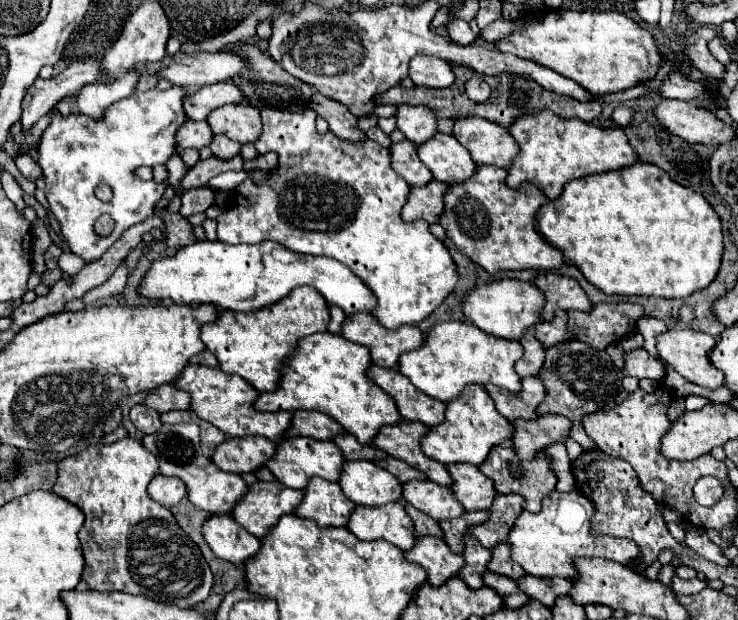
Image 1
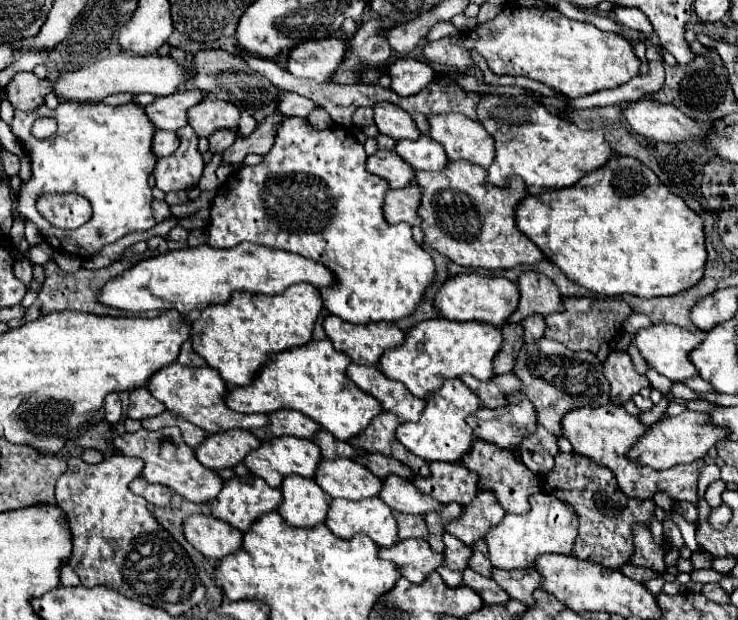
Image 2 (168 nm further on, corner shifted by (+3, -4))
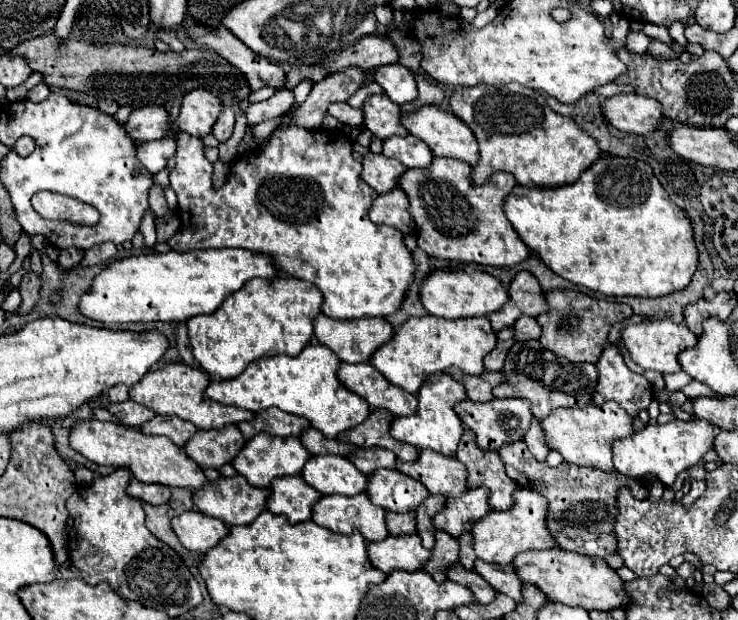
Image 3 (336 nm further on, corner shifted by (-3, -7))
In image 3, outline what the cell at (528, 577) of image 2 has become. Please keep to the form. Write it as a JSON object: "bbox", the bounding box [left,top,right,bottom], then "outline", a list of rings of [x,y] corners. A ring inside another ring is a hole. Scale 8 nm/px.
{"bbox":[475,560,523,602],"outline":[[[475,560],[475,572],[479,572],[497,592],[511,596],[515,602],[523,600],[521,588],[523,580],[519,580],[513,564],[487,564],[483,560]]]}

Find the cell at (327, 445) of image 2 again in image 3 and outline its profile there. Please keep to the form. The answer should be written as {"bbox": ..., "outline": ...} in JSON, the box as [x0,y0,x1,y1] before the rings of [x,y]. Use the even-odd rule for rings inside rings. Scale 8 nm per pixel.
{"bbox":[299,428,327,454],"outline":[[[307,428],[307,432],[303,432],[303,436],[299,436],[303,446],[309,450],[309,454],[327,454],[327,448],[323,446],[323,434],[315,428]]]}

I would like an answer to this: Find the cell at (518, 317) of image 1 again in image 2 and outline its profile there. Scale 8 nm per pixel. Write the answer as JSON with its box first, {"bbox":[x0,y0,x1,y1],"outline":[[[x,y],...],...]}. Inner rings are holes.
{"bbox":[435,273,519,327],"outline":[[[461,273],[451,275],[435,293],[435,309],[441,317],[449,321],[483,321],[495,327],[501,327],[507,317],[517,309],[519,289],[505,277],[479,275],[479,273]]]}

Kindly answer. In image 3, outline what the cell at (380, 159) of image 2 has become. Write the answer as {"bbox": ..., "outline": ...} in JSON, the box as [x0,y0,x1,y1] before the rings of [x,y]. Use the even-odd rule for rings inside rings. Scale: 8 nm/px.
{"bbox":[361,152,407,194],"outline":[[[369,152],[363,158],[363,172],[361,178],[375,188],[379,194],[389,192],[391,188],[399,186],[399,178],[403,176],[407,168],[403,168],[403,164],[399,164],[399,160],[391,160],[383,154],[373,154]]]}

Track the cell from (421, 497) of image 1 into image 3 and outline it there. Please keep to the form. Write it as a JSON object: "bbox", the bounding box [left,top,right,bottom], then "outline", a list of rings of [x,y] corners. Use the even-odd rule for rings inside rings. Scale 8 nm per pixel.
{"bbox":[367,470,429,512],"outline":[[[377,470],[369,478],[367,496],[373,504],[391,510],[391,512],[413,512],[423,500],[427,500],[429,492],[411,476],[401,474],[399,470]]]}

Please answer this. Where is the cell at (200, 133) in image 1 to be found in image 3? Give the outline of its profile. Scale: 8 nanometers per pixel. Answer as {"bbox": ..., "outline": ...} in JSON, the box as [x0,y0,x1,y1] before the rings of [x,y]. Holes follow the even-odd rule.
{"bbox":[137,136,177,174],"outline":[[[167,136],[155,142],[143,142],[141,146],[137,146],[137,158],[151,174],[157,174],[159,170],[165,168],[167,160],[175,156],[175,150],[177,150],[175,138]]]}

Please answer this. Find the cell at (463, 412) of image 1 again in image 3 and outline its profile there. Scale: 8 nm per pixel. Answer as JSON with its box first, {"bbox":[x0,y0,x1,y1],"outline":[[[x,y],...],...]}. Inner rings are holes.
{"bbox":[391,374,467,456],"outline":[[[433,374],[423,382],[417,398],[419,398],[417,414],[395,418],[391,424],[391,436],[399,442],[415,446],[417,450],[429,448],[443,456],[455,456],[455,448],[463,436],[463,422],[455,412],[455,404],[467,400],[467,392],[463,392],[463,384],[459,384],[459,380],[451,378],[449,374]]]}

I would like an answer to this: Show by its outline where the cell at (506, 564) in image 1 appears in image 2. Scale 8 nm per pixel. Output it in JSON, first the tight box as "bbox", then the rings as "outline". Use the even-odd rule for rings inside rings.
{"bbox":[469,539,493,577],"outline":[[[483,539],[475,541],[475,543],[471,545],[471,549],[473,549],[473,555],[469,557],[469,569],[477,571],[477,573],[481,573],[481,575],[489,575],[489,577],[491,577],[493,565],[489,565],[489,553],[487,553],[485,541],[483,541]]]}

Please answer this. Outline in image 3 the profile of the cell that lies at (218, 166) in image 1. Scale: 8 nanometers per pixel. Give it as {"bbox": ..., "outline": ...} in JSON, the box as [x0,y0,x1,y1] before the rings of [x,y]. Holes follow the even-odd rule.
{"bbox":[277,68,371,128],"outline":[[[347,68],[347,72],[335,72],[335,76],[327,76],[321,82],[315,82],[307,100],[289,112],[277,128],[285,126],[301,126],[301,128],[321,128],[327,106],[333,102],[347,102],[357,88],[371,76],[371,72],[359,72],[359,68]]]}

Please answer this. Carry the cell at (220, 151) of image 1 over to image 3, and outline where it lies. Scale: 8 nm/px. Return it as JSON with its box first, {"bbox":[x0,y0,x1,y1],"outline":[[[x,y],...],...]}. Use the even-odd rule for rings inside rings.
{"bbox":[213,106,235,142],"outline":[[[223,106],[223,112],[221,112],[219,120],[217,120],[215,126],[213,126],[213,136],[215,136],[219,142],[225,142],[225,140],[231,138],[233,126],[235,126],[235,114],[233,114],[231,106]]]}

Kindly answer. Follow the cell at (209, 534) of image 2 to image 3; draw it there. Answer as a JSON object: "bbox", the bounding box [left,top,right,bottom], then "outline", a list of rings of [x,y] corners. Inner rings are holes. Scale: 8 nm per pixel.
{"bbox":[171,510,229,554],"outline":[[[193,510],[183,512],[181,516],[175,516],[171,524],[181,544],[187,550],[199,552],[199,554],[205,554],[207,550],[215,548],[215,544],[219,544],[229,534],[227,524]]]}

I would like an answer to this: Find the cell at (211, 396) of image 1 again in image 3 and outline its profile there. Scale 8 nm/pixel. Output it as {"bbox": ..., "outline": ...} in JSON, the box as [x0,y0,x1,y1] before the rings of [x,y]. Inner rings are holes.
{"bbox":[129,364,253,430],"outline":[[[167,364],[163,368],[151,370],[143,376],[143,380],[139,384],[135,384],[129,390],[129,396],[155,410],[157,414],[163,416],[179,416],[183,420],[193,422],[197,428],[201,430],[211,430],[211,428],[225,428],[227,424],[239,424],[239,422],[249,422],[253,420],[253,414],[235,406],[225,406],[213,400],[205,400],[205,390],[209,386],[209,376],[203,370],[191,368],[187,364]]]}

